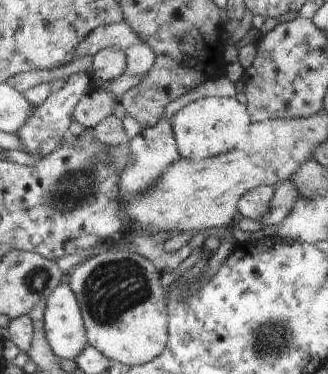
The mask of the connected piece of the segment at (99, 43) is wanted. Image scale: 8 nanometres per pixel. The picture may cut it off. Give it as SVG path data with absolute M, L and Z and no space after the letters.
M125 21L95 29L78 45L72 61L80 59L80 57L94 57L99 51L109 48L110 46L117 47L132 47L136 43L144 43L144 39L134 33L134 30Z

